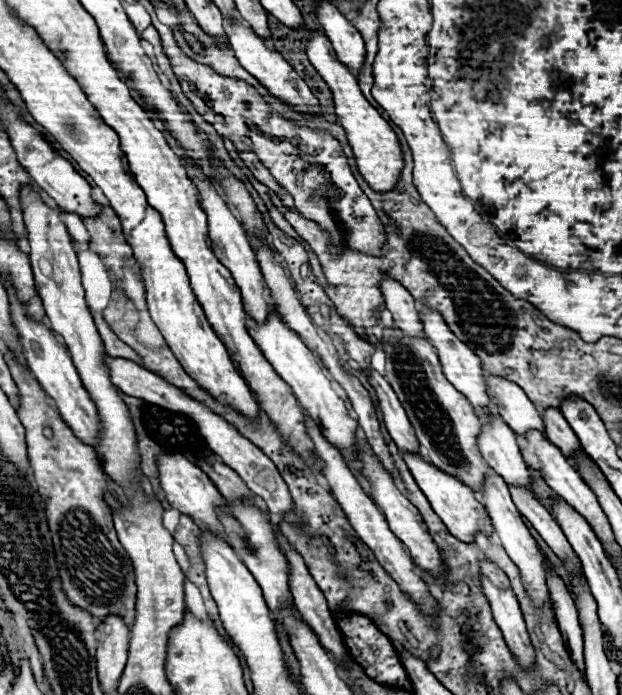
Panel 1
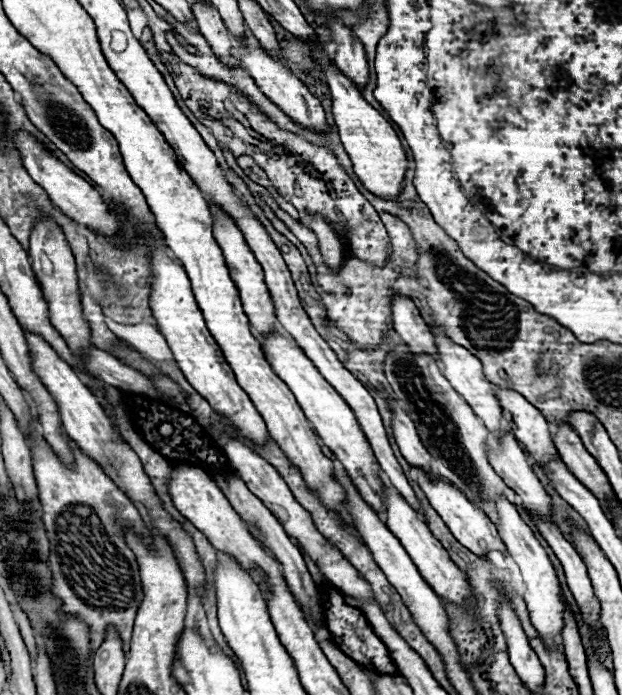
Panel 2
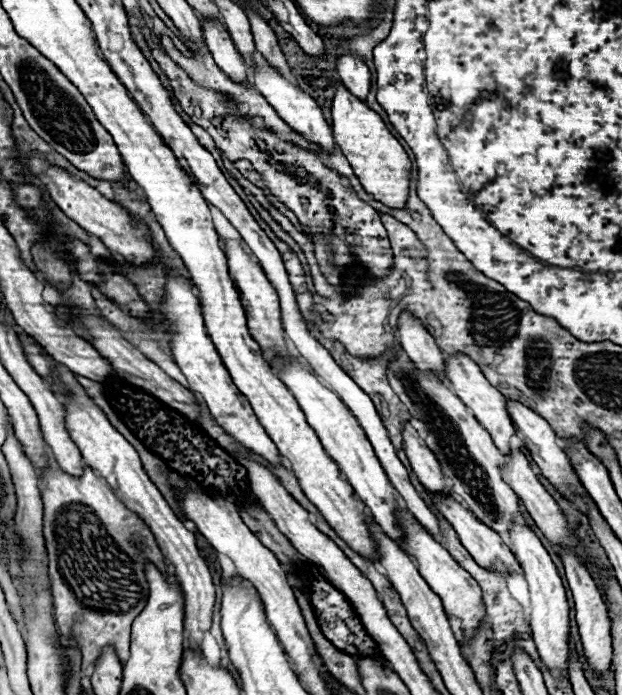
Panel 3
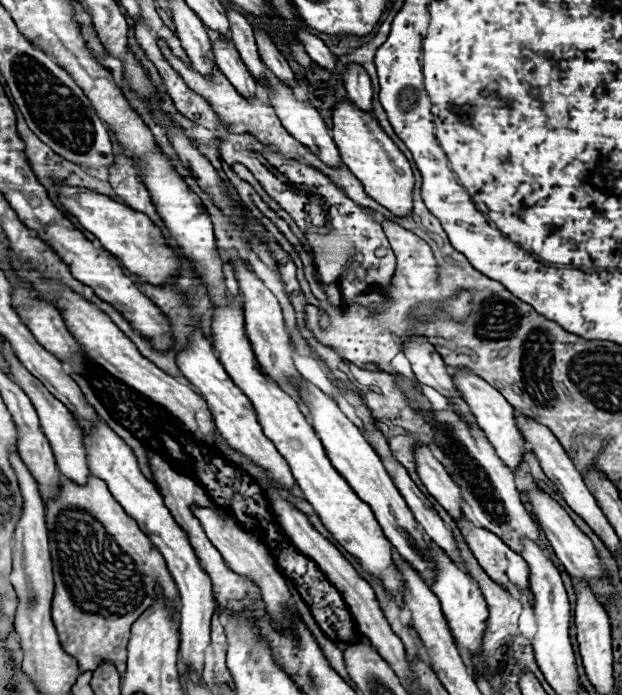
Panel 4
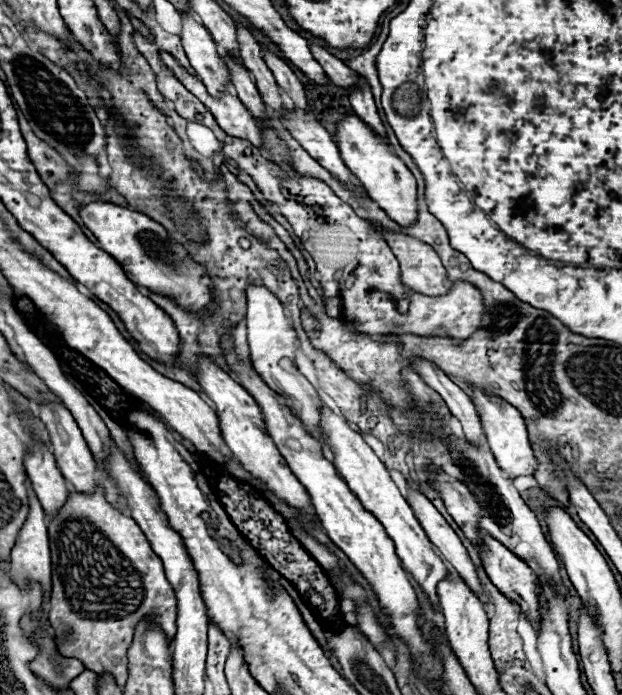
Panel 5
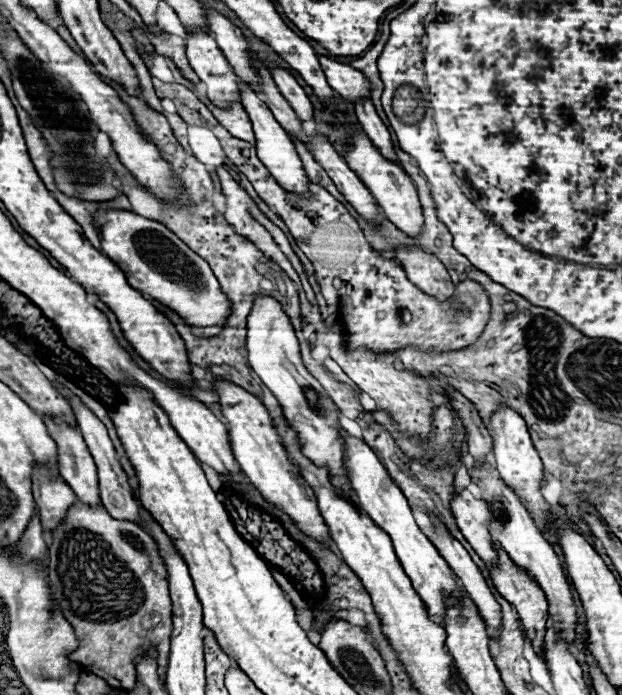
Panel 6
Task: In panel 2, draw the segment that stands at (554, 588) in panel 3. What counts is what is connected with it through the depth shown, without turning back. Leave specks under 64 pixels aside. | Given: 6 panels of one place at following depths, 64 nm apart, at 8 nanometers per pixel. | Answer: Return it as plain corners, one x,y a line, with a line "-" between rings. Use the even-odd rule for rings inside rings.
500,496
496,500
496,512
498,512
498,532
500,532
500,538
502,542
506,544
506,550
508,550
508,556
518,564
520,572
522,572
522,578
524,578
524,584
526,584
526,594
524,594
524,600
528,604
528,610
530,610
530,618
532,618
532,624
536,626
538,634
550,644
554,642
558,648
562,648
560,644
560,630
562,630
562,612
564,612
564,604
562,604
562,596
560,596
560,584
558,584
558,578
556,578
556,572
550,564
550,558
546,554
546,550
540,546
540,542
534,538
532,530
522,522
516,506
512,502
508,502
504,496

